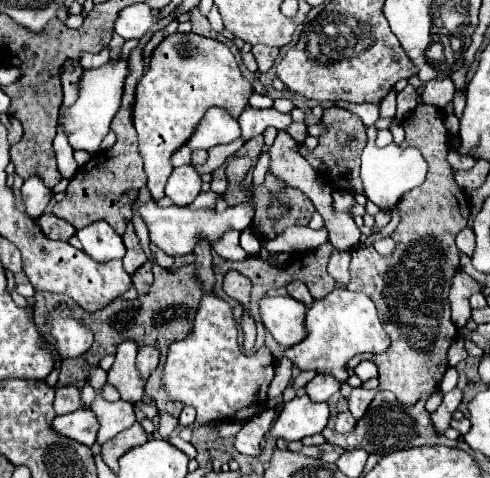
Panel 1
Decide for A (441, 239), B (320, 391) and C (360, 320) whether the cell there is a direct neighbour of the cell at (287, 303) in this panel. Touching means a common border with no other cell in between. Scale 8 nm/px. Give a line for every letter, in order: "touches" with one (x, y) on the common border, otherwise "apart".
A: apart
B: apart
C: touches (304, 330)

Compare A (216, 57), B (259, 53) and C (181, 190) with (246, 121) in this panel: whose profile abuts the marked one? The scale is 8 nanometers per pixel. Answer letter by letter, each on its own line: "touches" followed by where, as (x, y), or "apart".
A: touches (243, 111)
B: apart
C: apart

